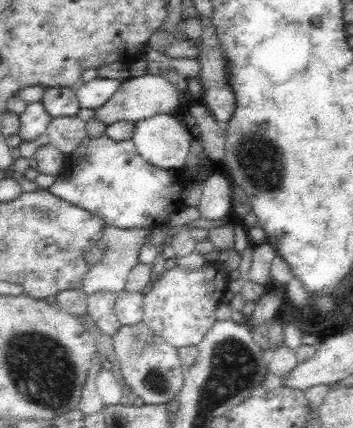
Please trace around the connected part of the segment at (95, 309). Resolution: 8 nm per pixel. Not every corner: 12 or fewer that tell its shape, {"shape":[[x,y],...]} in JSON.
{"shape":[[87,294],[89,317],[110,336],[122,326],[116,294]]}

